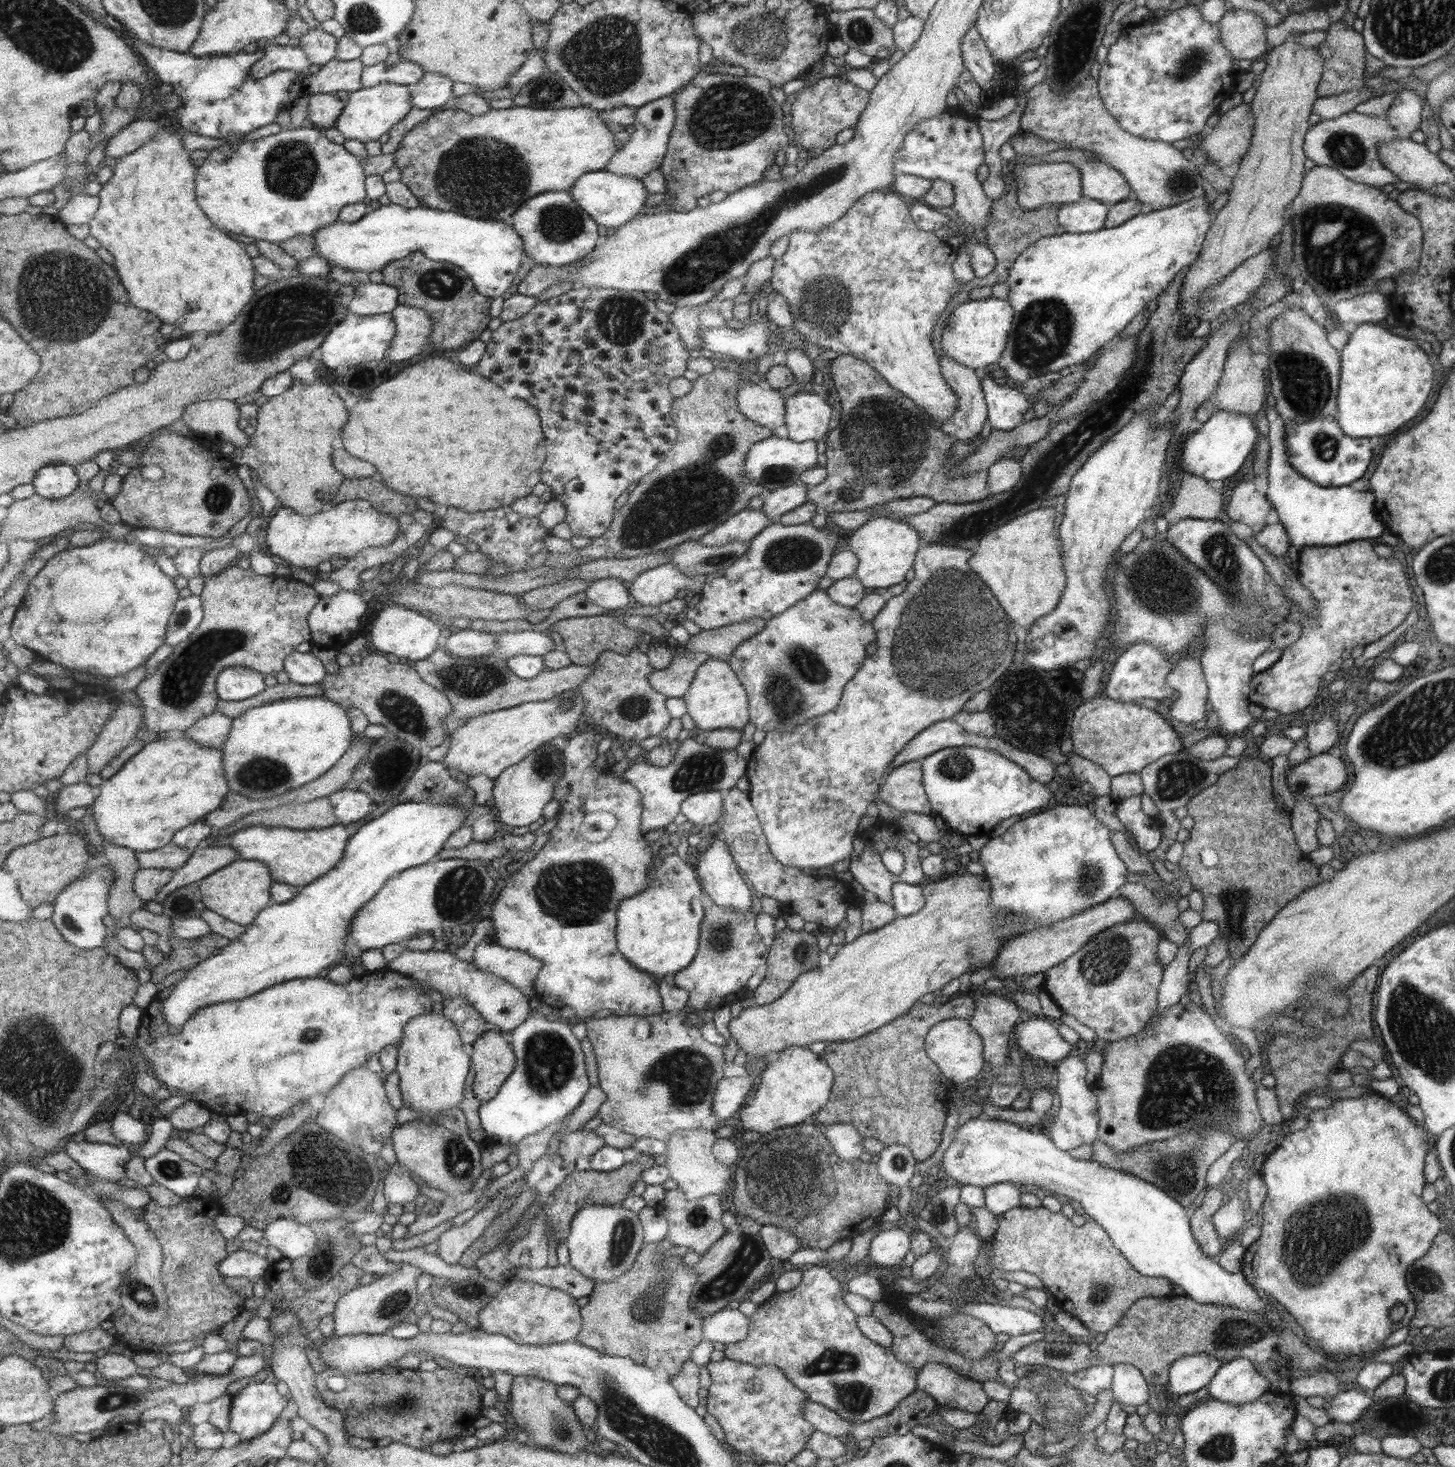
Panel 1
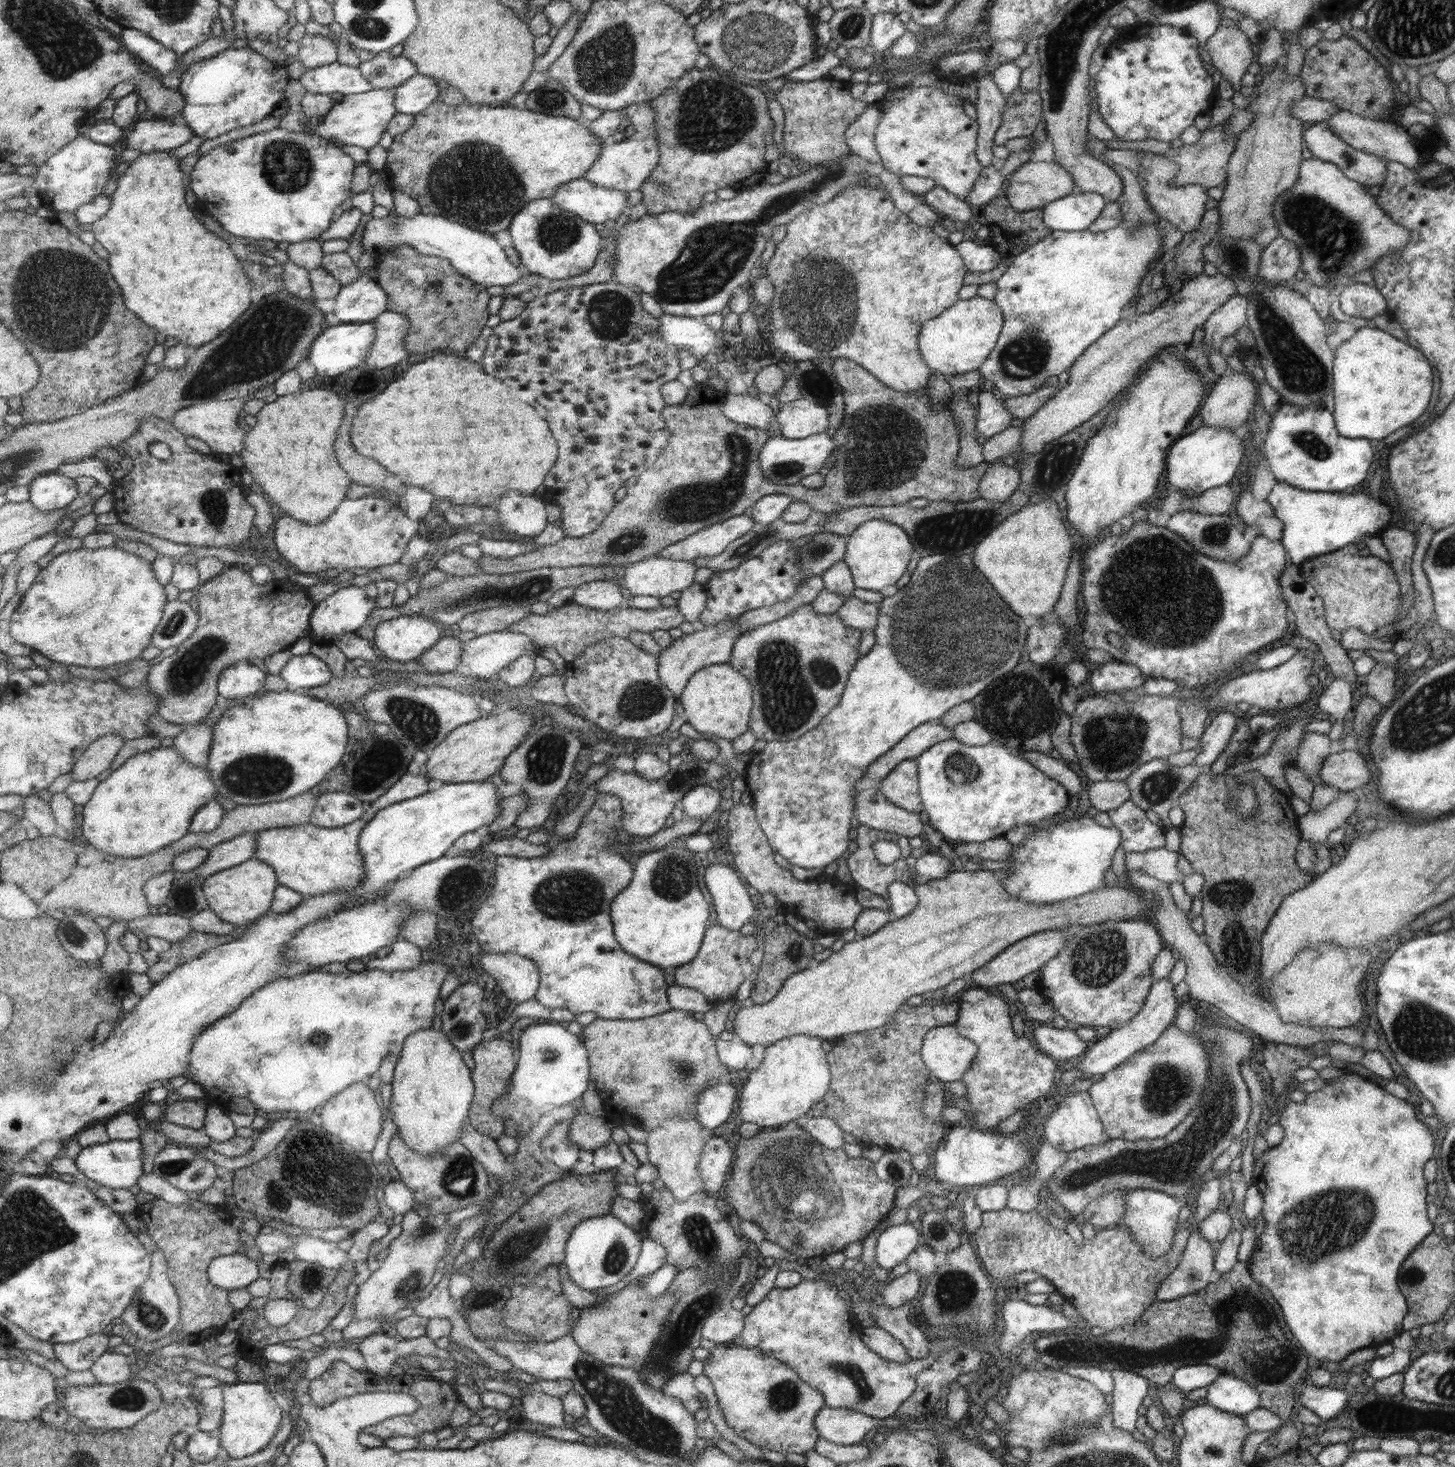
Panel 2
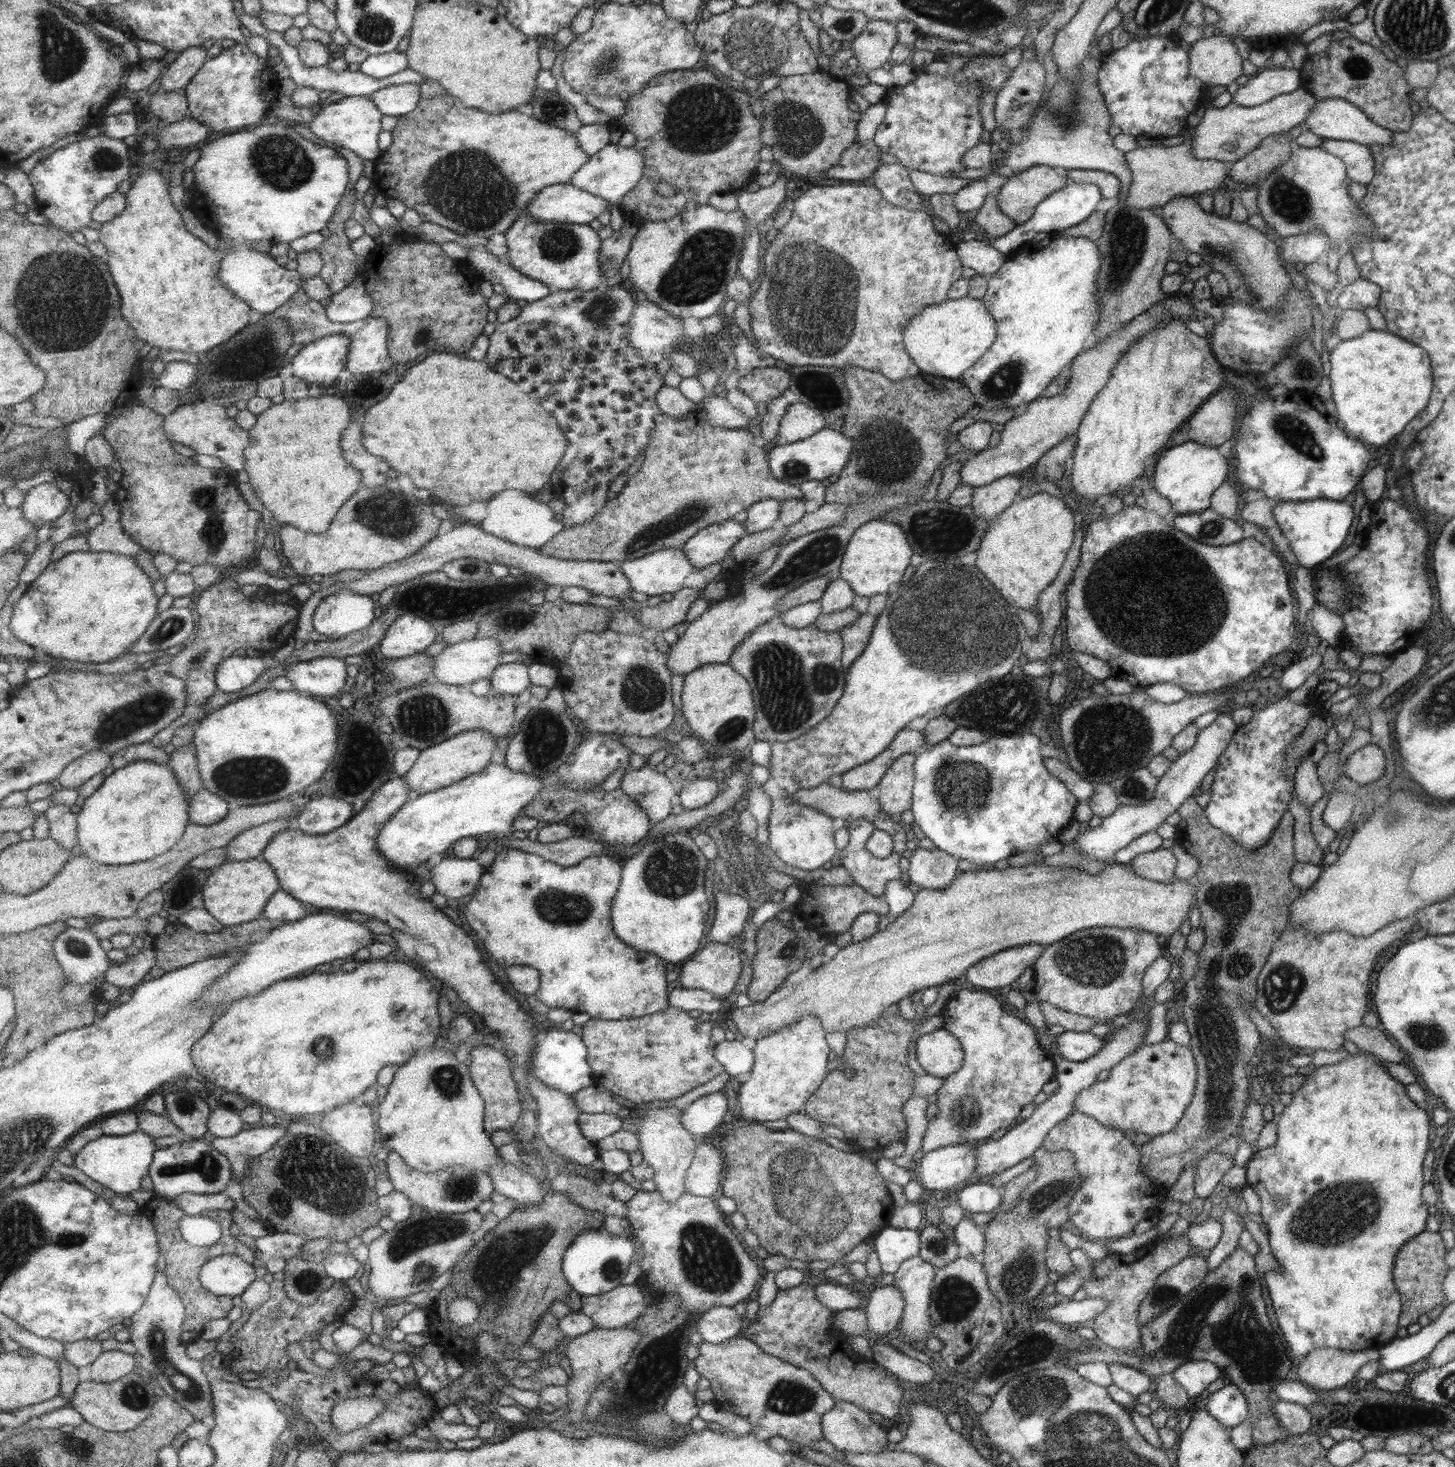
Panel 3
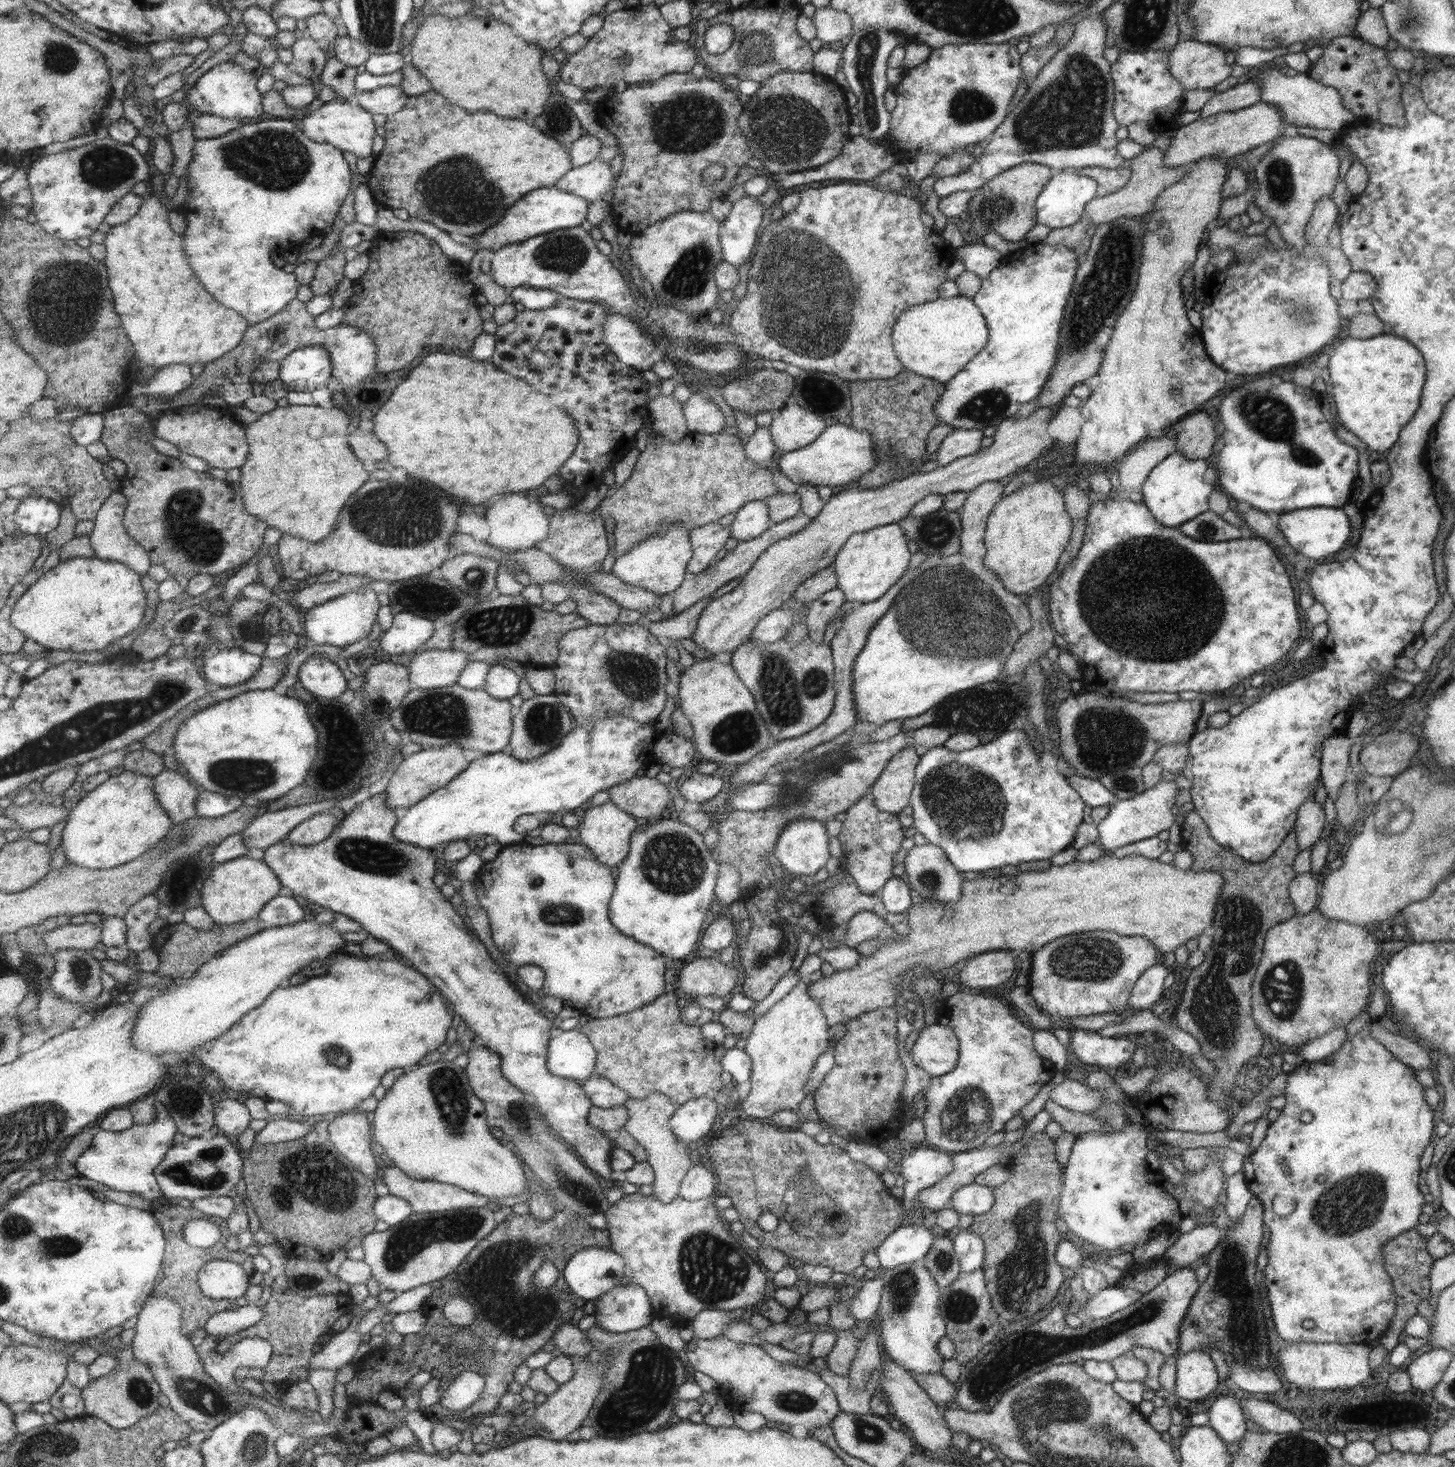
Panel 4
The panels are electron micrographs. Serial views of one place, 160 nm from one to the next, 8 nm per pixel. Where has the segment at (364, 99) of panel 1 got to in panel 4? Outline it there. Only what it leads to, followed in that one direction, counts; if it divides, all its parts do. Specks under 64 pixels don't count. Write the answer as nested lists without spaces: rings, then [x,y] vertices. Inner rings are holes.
[[[338,98],[325,103],[317,110],[313,110],[309,117],[302,118],[300,123],[299,127],[311,140],[335,145],[339,150],[352,152],[359,159],[374,155],[373,144],[377,136],[377,124],[373,120],[373,114],[353,100],[342,101]]]

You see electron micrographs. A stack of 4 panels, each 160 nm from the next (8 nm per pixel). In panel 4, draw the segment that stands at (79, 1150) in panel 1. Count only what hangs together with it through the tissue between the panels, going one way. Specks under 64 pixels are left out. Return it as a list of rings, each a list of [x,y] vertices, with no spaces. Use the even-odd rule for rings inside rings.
[[[154,1101],[159,1118],[153,1124],[137,1124],[123,1132],[109,1130],[96,1130],[93,1144],[87,1152],[81,1154],[75,1167],[79,1176],[101,1182],[109,1189],[137,1193],[151,1202],[164,1196],[159,1186],[155,1169],[163,1163],[167,1152],[176,1146],[173,1142],[175,1134],[179,1132],[174,1117],[169,1114],[169,1109],[161,1102]]]

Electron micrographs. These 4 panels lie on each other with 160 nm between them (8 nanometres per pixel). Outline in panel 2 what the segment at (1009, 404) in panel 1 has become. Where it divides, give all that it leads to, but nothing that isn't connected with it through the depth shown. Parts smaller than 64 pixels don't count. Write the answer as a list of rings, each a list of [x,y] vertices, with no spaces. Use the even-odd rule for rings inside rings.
[[[988,387],[981,388],[977,396],[976,429],[978,434],[989,438],[1005,430],[1013,418],[1004,405],[1005,399],[998,397]]]

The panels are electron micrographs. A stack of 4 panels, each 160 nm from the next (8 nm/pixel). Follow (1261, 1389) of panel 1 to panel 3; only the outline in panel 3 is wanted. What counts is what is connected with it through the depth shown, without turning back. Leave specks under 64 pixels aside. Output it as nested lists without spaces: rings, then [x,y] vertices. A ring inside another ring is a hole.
[[[1221,1384],[1221,1388],[1213,1388],[1203,1410],[1229,1428],[1250,1416],[1243,1393],[1233,1384]]]

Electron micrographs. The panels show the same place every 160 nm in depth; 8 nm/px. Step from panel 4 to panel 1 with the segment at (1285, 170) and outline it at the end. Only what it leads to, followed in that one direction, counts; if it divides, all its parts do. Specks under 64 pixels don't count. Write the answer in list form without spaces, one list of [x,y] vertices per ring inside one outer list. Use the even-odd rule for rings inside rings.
[[[1315,165],[1307,171],[1298,198],[1291,202],[1288,215],[1294,236],[1292,262],[1296,274],[1303,278],[1306,289],[1316,298],[1330,296],[1339,300],[1361,296],[1375,291],[1379,280],[1399,276],[1408,270],[1415,272],[1420,266],[1423,243],[1421,221],[1377,188],[1358,184],[1336,169]]]

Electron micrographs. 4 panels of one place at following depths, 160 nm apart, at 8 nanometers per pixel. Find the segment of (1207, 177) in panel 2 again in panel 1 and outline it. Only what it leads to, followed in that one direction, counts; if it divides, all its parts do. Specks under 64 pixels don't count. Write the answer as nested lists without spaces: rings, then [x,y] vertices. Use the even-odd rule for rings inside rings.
[[[1241,103],[1221,114],[1217,124],[1208,129],[1199,148],[1207,160],[1215,160],[1220,168],[1238,164],[1248,149],[1253,133],[1250,106]]]

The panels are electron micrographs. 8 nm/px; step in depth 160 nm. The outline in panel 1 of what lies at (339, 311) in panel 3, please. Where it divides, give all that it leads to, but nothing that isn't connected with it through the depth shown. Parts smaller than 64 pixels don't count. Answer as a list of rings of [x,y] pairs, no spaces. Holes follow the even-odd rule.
[[[382,283],[356,284],[353,298],[348,300],[351,313],[371,316],[393,312],[399,305],[400,292],[398,288]]]

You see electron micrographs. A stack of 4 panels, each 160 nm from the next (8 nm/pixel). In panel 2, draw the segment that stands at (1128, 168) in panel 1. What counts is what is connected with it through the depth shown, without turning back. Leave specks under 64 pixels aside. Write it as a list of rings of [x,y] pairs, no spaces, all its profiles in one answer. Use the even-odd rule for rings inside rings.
[[[1146,153],[1146,155],[1138,158],[1138,164],[1142,168],[1140,175],[1143,182],[1145,182],[1143,193],[1156,220],[1167,220],[1175,230],[1180,230],[1184,233],[1194,231],[1194,228],[1198,226],[1201,215],[1205,212],[1203,207],[1208,200],[1206,190],[1193,184],[1171,186],[1169,184],[1170,180],[1178,174],[1179,167],[1163,155]]]

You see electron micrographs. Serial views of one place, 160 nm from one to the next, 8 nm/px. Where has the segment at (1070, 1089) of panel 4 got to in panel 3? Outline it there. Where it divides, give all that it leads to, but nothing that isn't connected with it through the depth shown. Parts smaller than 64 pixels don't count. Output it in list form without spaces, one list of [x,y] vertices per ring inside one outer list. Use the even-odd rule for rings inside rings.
[[[1170,1039],[1140,1045],[1109,1070],[1103,1082],[1081,1090],[1074,1098],[1075,1110],[1094,1118],[1101,1126],[1146,1136],[1163,1135],[1175,1128],[1194,1098],[1197,1064],[1188,1047]]]

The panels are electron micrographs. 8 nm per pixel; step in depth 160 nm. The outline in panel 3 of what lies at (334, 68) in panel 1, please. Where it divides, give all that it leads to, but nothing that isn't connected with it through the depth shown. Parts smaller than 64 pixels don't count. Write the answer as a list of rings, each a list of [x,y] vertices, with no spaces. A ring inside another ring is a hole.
[[[244,10],[239,13],[239,20],[241,20],[241,25],[248,29],[255,35],[261,35],[267,38],[269,44],[277,48],[278,56],[282,59],[282,62],[286,65],[290,72],[290,78],[293,80],[295,85],[298,87],[306,88],[320,88],[325,91],[330,91],[331,93],[339,92],[343,93],[345,97],[369,97],[383,88],[388,88],[389,86],[401,85],[401,84],[417,84],[425,83],[425,76],[420,74],[411,68],[398,72],[394,76],[385,79],[372,78],[371,76],[365,75],[364,72],[358,68],[350,68],[349,70],[337,71],[329,70],[327,66],[323,67],[307,67],[300,58],[300,52],[297,46],[293,46],[286,41],[284,34],[280,32],[275,32],[274,30],[267,30],[259,18],[247,14]]]

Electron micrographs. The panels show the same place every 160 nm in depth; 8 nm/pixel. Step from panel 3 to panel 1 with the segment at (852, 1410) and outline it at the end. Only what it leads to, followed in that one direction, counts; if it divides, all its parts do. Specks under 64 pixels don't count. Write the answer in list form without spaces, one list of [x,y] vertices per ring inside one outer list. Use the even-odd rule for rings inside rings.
[[[809,1399],[802,1402],[802,1416],[809,1424],[813,1425],[815,1431],[837,1437],[841,1440],[846,1439],[851,1428],[851,1422],[843,1420],[832,1410],[816,1402],[811,1402]]]

